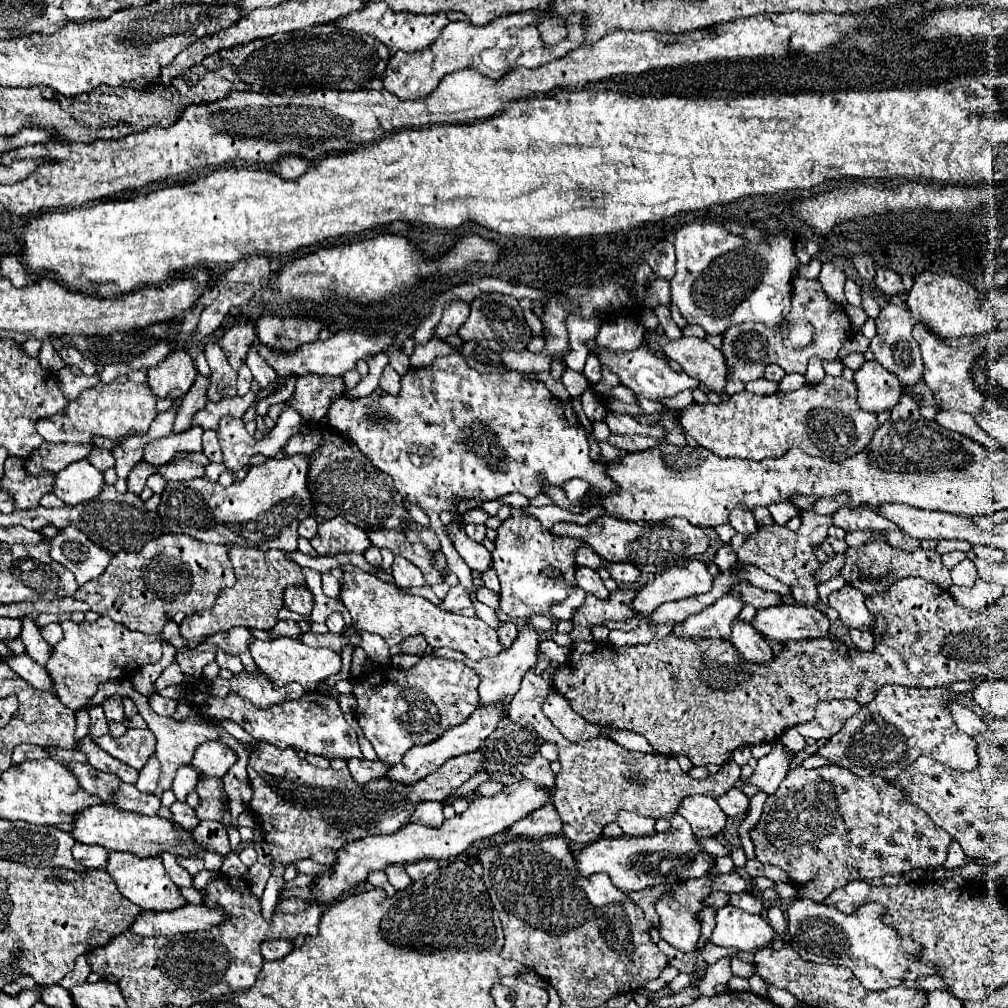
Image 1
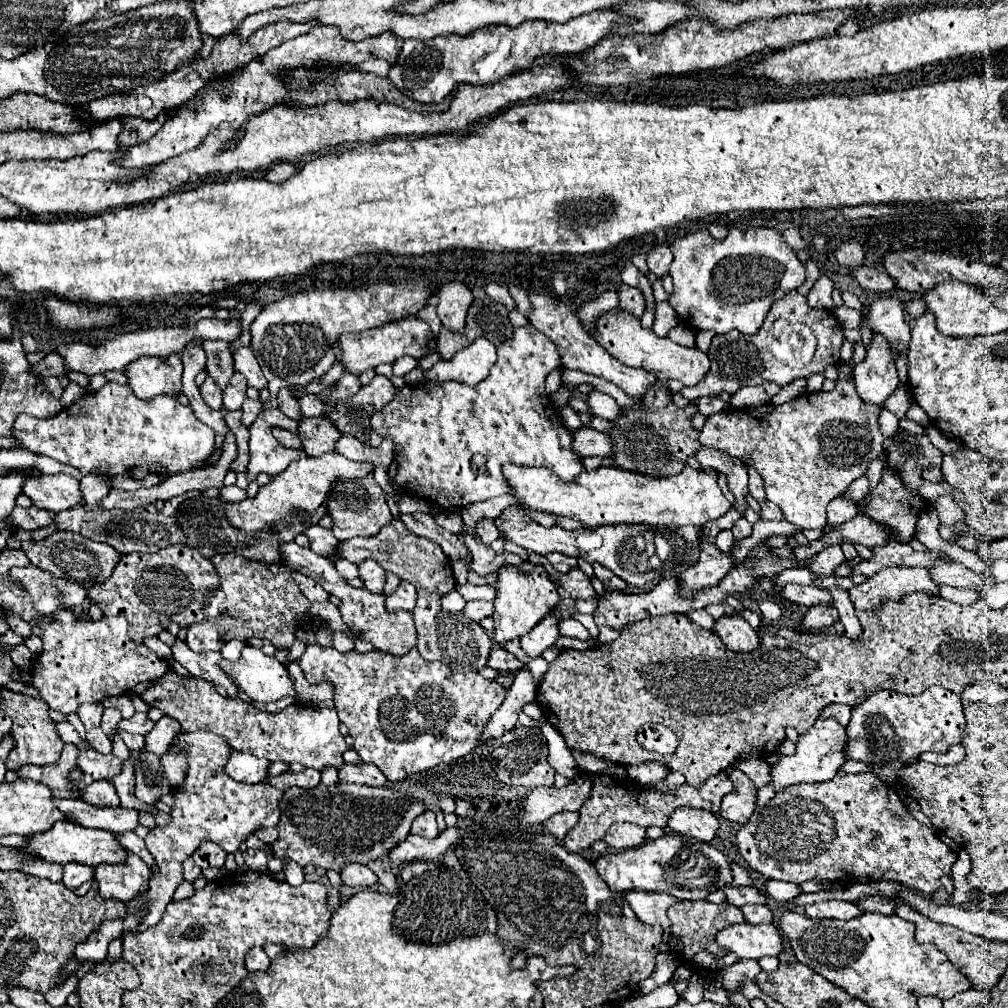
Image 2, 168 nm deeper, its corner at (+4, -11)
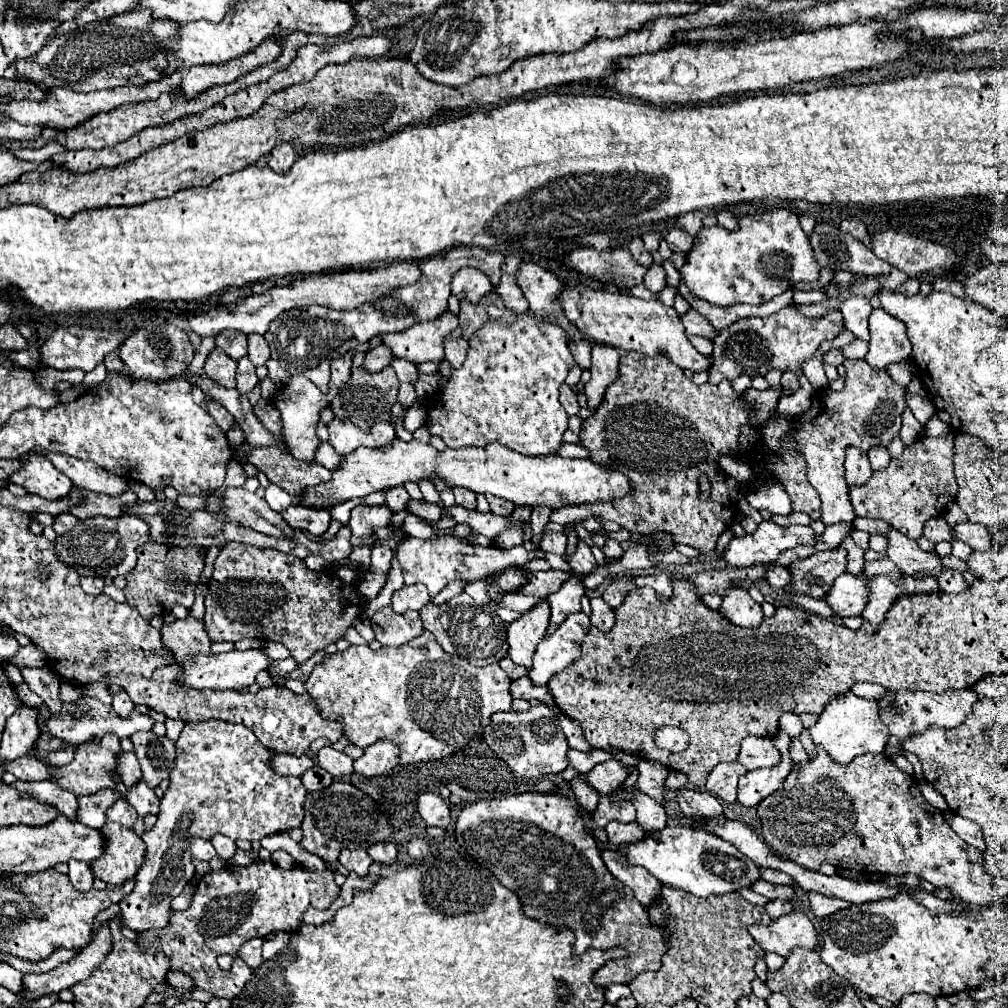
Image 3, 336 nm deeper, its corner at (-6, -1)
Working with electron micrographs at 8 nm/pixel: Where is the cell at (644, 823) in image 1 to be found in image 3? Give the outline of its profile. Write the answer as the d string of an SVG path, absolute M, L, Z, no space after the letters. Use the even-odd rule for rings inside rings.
M608 822L606 832L608 832L608 838L612 844L632 844L646 836L646 830L640 828L638 822L630 822L630 824Z

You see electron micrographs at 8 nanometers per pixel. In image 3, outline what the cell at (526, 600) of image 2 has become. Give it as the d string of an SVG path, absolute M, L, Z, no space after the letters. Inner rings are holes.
M546 602L536 604L528 612L524 612L518 620L510 622L508 632L508 656L526 668L532 666L532 654L536 650L536 644L544 638L544 632L548 628L550 618L550 606Z

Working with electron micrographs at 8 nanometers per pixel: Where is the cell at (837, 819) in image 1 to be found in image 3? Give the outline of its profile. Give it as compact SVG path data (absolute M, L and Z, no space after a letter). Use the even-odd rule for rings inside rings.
M820 750L812 762L792 770L776 794L760 802L758 816L762 822L762 838L770 850L806 870L818 870L820 864L828 862L838 870L856 870L860 874L904 876L914 872L926 882L936 884L936 888L950 888L956 898L974 908L988 906L998 898L992 877L982 866L982 854L950 828L942 812L924 800L912 778L898 770L884 754L862 754L846 766L834 766Z

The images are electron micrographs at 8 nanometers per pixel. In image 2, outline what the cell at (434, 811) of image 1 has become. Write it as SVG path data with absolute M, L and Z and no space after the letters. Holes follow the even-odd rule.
M430 810L422 812L412 824L412 834L422 836L422 838L436 838L440 832L438 832L438 826L436 826L434 812L430 812Z

